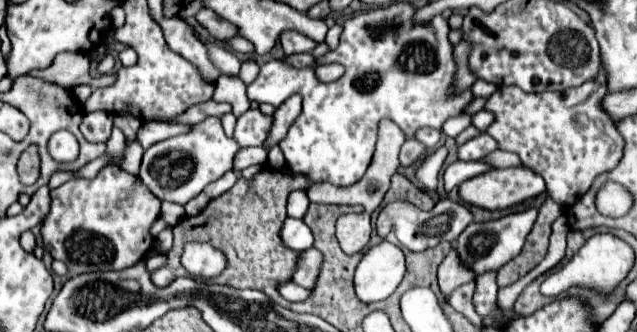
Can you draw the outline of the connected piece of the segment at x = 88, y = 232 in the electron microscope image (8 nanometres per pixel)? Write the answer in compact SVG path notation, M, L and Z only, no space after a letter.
M104 166L96 178L68 180L60 188L52 190L50 212L42 222L42 240L44 248L68 266L70 276L98 270L124 270L140 262L150 250L154 238L150 236L152 222L160 216L160 200L154 198L146 186L142 186L138 176L126 174L118 166Z

